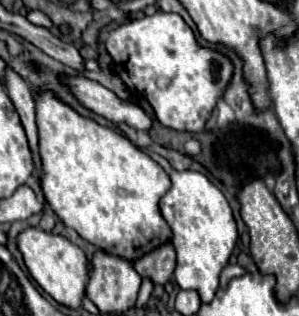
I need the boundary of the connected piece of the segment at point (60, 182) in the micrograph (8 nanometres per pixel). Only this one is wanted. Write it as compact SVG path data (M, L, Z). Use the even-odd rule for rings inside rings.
M40 91L36 95L36 127L38 127L38 155L42 161L40 187L52 211L66 227L72 227L82 239L108 251L126 257L126 253L148 253L156 245L170 239L172 231L162 217L160 199L170 189L168 173L144 151L134 147L128 137L110 127L82 117L70 105L60 101L54 91Z

